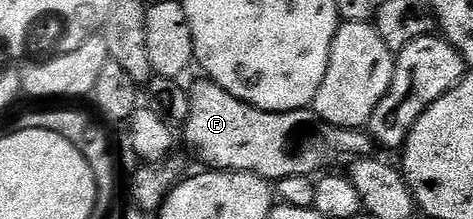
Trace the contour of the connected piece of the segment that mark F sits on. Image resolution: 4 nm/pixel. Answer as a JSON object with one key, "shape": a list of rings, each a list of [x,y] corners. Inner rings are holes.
{"shape":[[[203,82],[191,84],[188,96],[190,113],[182,128],[182,139],[183,142],[184,139],[188,142],[189,149],[204,162],[205,168],[213,171],[245,171],[260,179],[275,181],[299,175],[312,177],[317,174],[316,170],[324,173],[329,169],[339,168],[336,167],[339,163],[348,165],[354,159],[363,159],[373,154],[374,144],[363,130],[330,125],[318,118],[311,109],[286,112],[263,111],[244,103],[216,83]]]}

